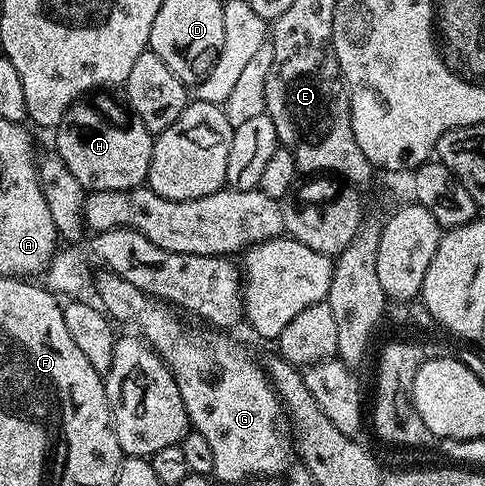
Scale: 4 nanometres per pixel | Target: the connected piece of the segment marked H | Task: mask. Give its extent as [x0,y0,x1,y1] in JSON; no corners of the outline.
[55,93,154,192]

